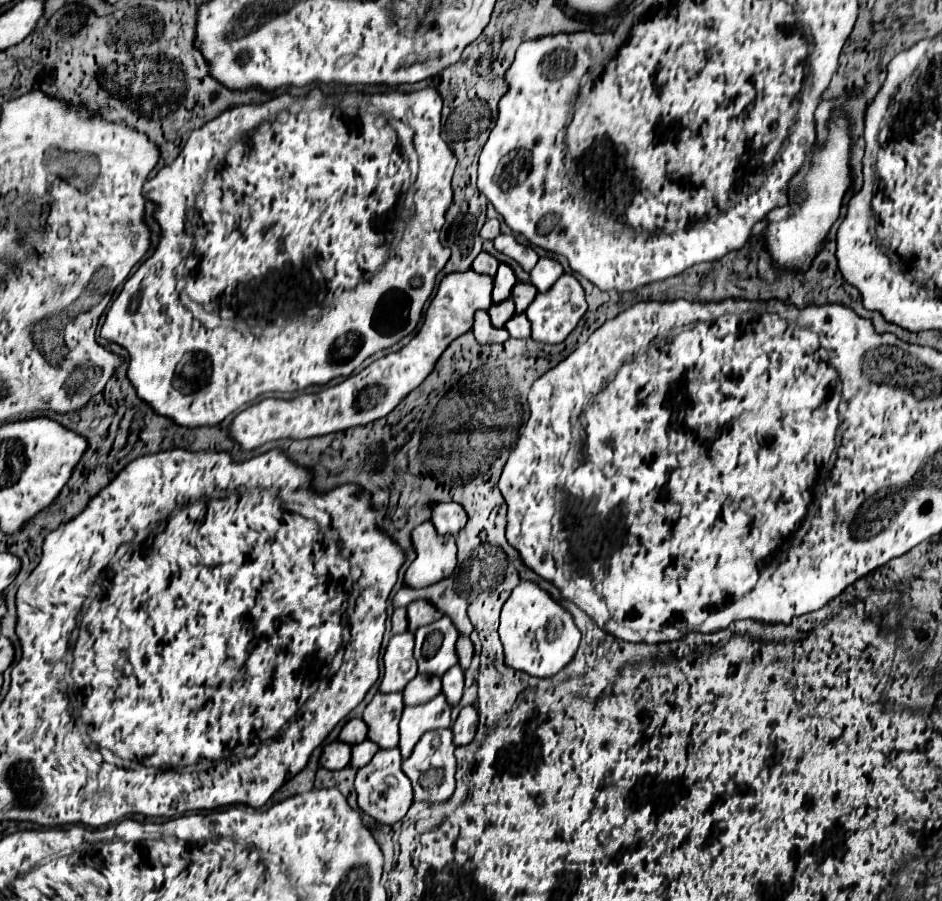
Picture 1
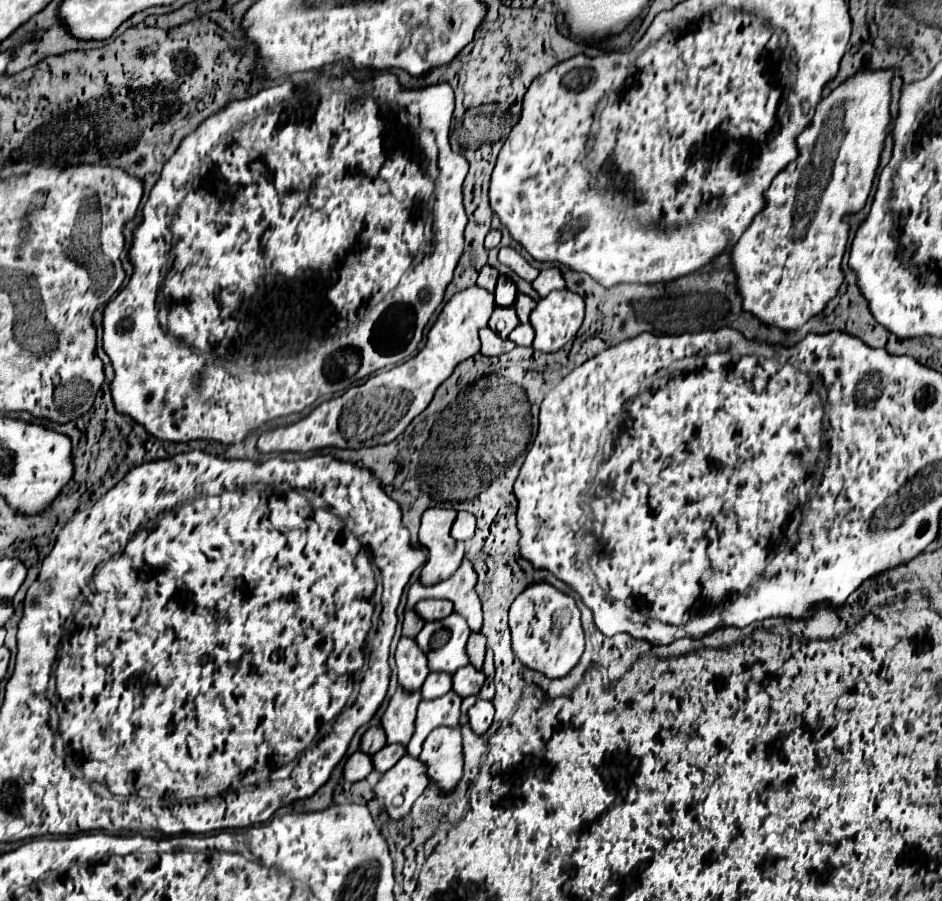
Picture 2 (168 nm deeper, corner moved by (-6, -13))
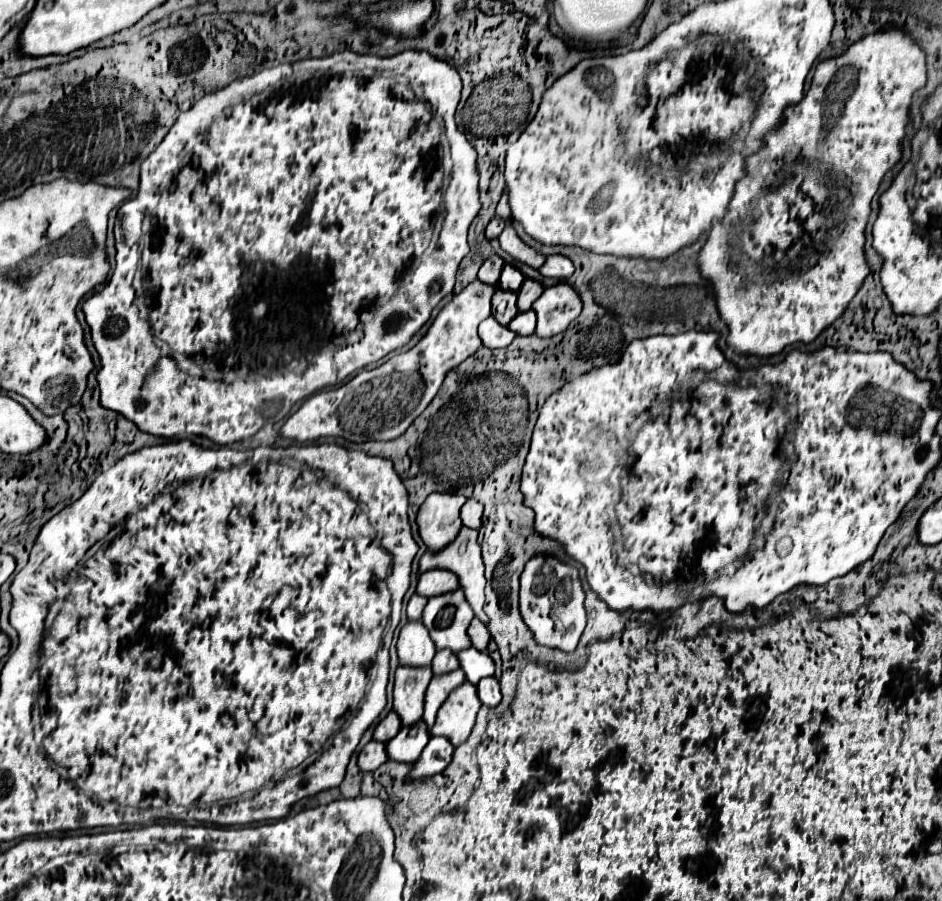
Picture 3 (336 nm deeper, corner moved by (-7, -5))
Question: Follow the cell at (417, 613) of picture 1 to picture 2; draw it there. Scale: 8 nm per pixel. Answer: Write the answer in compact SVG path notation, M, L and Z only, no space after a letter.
M428 599L428 601L420 601L414 611L424 619L424 621L440 621L442 617L448 617L452 613L452 605L450 601L436 601L436 599Z

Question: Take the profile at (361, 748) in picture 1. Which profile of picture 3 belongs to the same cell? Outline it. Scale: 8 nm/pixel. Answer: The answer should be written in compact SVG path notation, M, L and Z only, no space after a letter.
M419 719L413 727L401 727L401 731L387 743L389 759L401 761L401 763L415 763L431 739L427 725L423 725L423 719Z

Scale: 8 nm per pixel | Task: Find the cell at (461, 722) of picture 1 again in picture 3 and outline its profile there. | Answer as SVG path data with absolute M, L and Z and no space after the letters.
M485 677L483 681L477 683L479 689L479 699L487 707L497 707L501 701L501 691L499 691L499 681L495 677Z

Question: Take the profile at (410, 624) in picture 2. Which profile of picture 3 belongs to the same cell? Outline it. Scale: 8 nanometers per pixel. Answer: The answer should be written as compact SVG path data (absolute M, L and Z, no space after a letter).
M415 593L415 595L409 599L409 603L407 603L407 617L409 617L409 621L421 619L421 613L423 613L425 605L427 605L427 599L425 599L423 595L417 595L417 593Z

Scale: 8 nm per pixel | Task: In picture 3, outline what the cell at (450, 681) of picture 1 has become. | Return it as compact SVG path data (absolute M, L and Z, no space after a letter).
M469 647L463 653L459 653L459 661L461 661L461 669L465 671L467 681L471 681L473 685L479 683L479 679L491 677L495 673L495 663L487 651L477 651Z

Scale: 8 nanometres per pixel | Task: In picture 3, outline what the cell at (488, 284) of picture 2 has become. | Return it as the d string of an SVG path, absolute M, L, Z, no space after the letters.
M493 253L493 255L481 265L481 269L479 269L479 279L481 279L483 283L489 283L489 285L497 287L503 265L505 265L505 261L503 261L497 253Z

